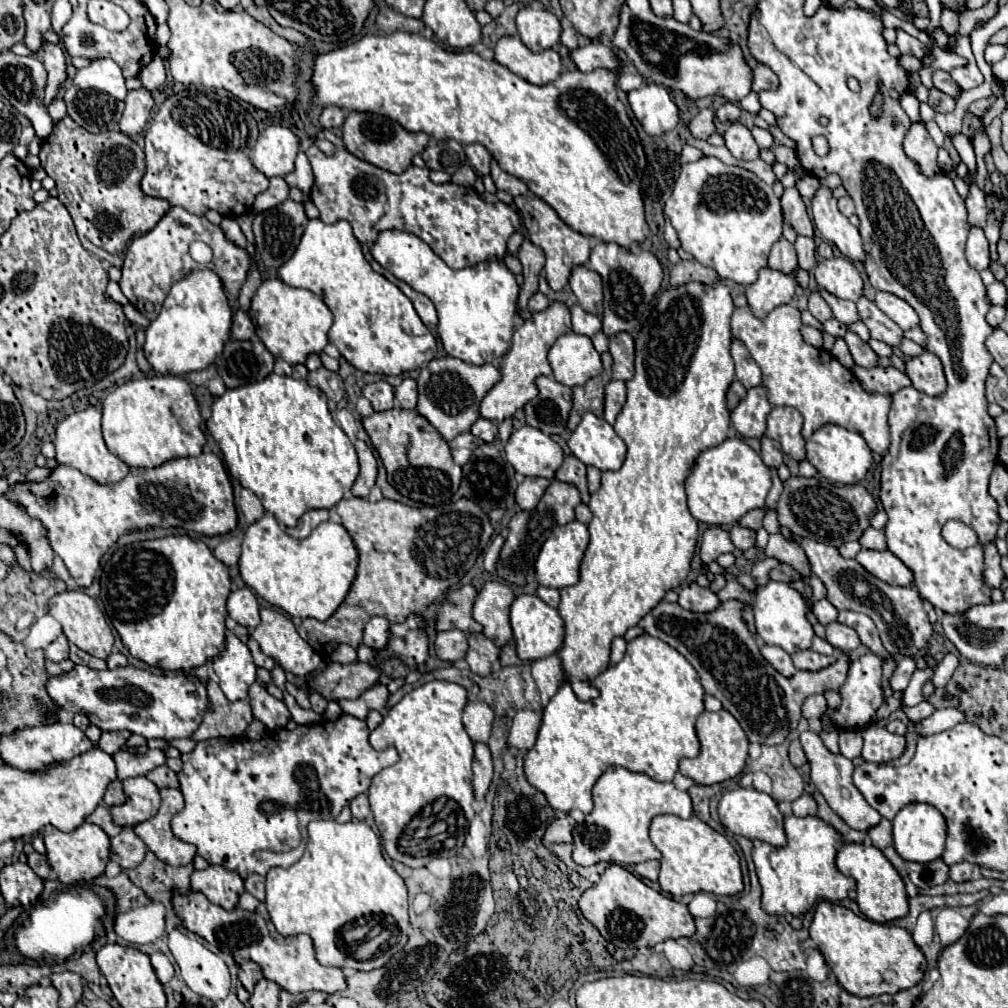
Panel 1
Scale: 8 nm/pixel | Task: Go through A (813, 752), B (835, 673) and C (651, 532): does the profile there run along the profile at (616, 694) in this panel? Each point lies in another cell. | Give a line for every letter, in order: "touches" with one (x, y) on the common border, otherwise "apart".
A: apart
B: touches (682, 656)
C: touches (592, 684)

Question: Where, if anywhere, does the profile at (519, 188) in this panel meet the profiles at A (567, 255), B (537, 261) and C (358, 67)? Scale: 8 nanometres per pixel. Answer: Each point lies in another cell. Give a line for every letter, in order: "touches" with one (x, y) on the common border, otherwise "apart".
A: touches (521, 195)
B: apart
C: touches (512, 174)

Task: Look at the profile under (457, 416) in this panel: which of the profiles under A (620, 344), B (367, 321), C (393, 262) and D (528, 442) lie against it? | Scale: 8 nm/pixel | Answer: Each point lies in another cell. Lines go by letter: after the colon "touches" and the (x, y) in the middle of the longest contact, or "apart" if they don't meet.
A: apart
B: touches (428, 361)
C: touches (469, 362)
D: apart

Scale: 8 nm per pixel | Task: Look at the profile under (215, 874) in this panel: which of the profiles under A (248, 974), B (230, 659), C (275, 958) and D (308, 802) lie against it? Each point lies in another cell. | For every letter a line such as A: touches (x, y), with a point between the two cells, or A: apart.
A: apart
B: apart
C: touches (210, 900)
D: touches (228, 870)

